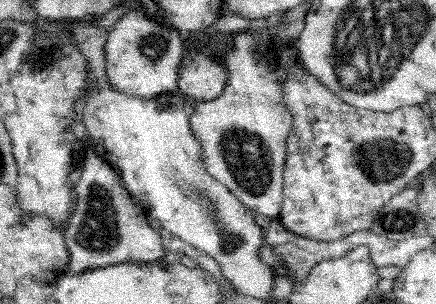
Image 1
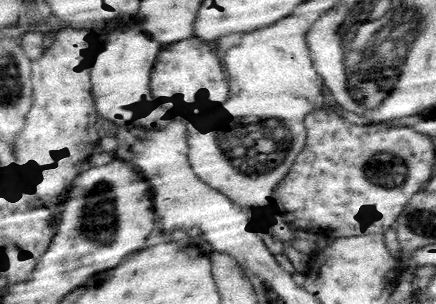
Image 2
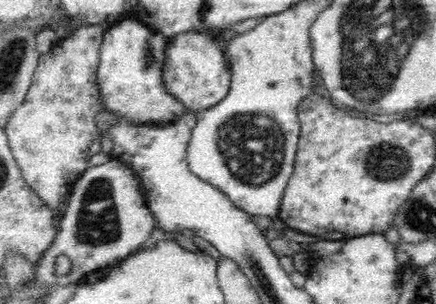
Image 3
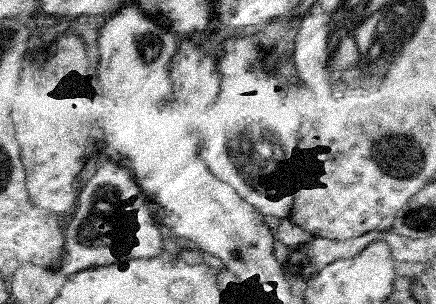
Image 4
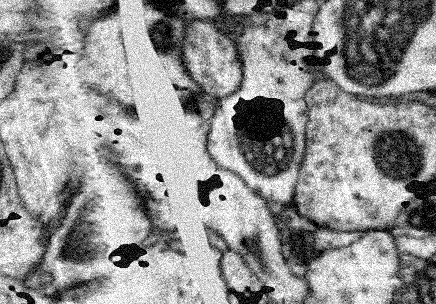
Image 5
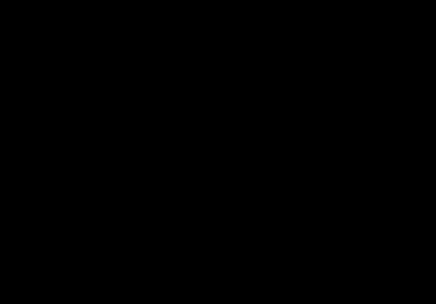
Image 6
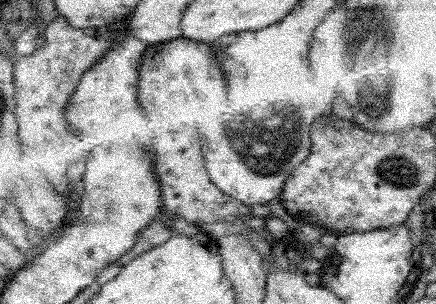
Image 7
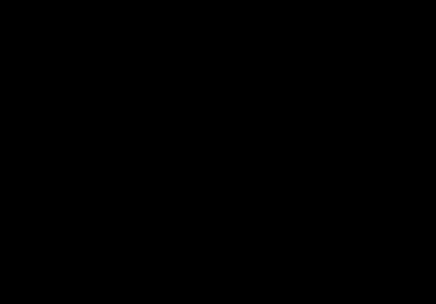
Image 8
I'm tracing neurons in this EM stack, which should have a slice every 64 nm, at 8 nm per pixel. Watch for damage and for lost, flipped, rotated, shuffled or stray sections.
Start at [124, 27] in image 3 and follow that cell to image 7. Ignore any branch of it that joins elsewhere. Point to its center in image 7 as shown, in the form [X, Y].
[109, 98]

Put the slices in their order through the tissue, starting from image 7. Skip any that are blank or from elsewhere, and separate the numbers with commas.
7, 2, 3, 5, 4, 1

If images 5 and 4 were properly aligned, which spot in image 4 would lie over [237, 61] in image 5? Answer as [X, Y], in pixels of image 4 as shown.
[217, 74]

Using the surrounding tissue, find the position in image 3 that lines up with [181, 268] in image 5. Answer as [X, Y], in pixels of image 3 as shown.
[193, 273]

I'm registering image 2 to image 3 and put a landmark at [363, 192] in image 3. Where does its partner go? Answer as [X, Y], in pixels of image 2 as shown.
[359, 196]

